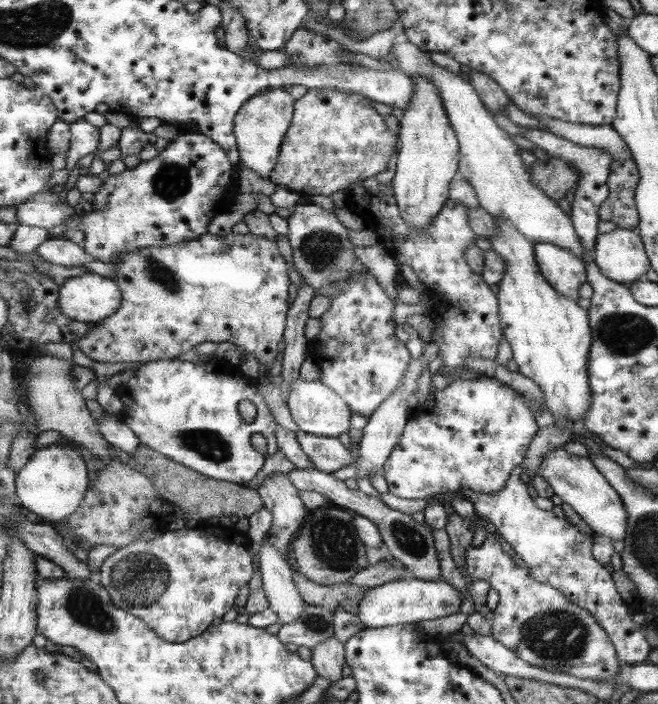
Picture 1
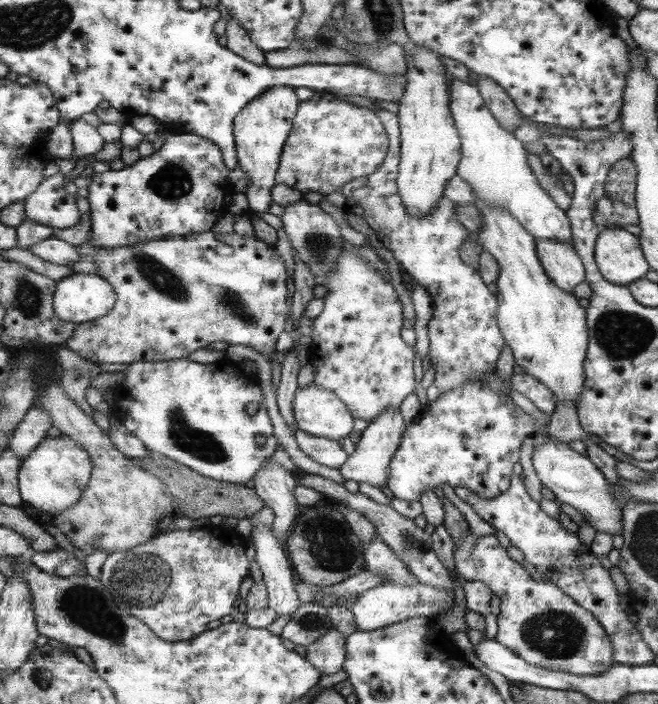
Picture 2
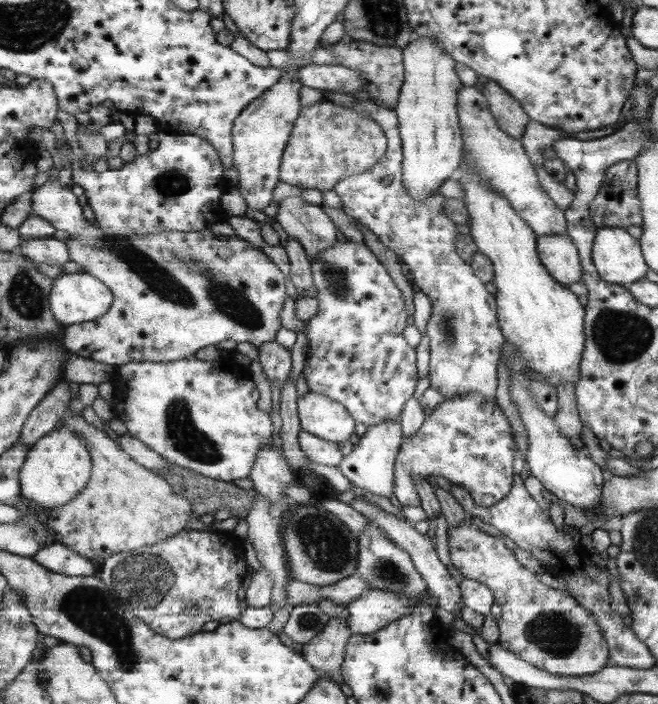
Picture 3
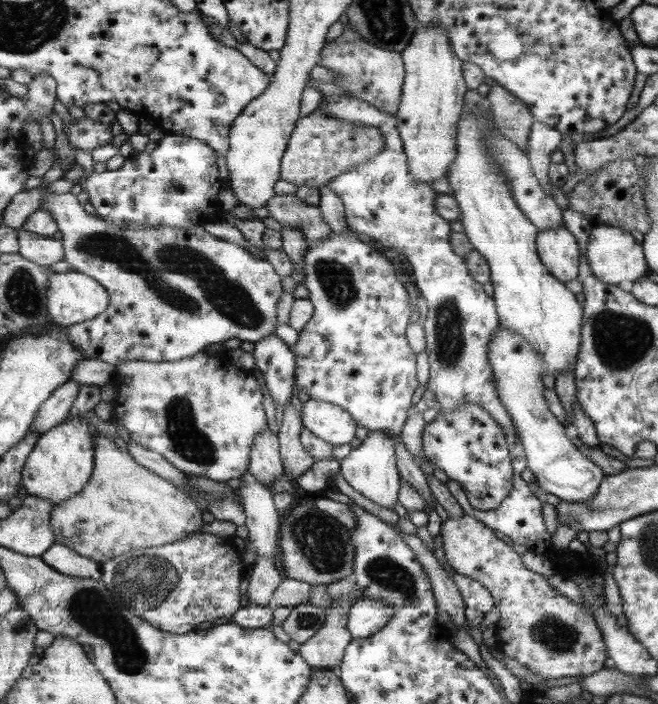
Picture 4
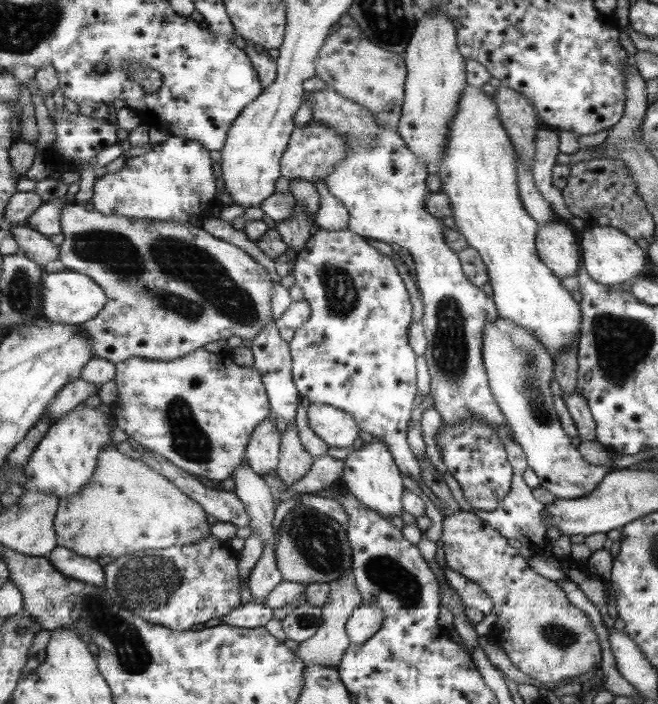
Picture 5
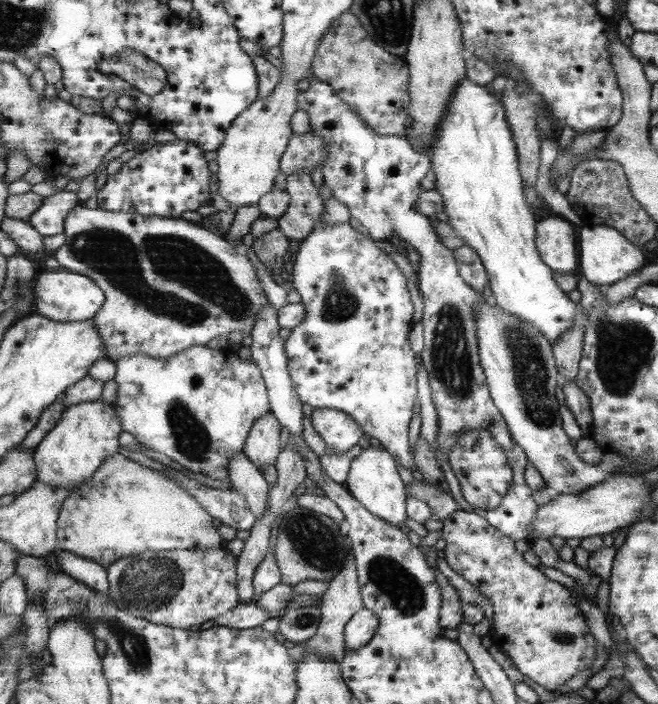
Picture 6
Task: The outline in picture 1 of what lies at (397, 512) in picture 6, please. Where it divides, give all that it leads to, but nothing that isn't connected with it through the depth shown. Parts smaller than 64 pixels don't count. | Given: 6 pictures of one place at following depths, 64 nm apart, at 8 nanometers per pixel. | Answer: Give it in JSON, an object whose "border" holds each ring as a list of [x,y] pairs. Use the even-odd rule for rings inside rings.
{"border":[[[419,355],[417,358],[412,358],[411,362],[407,365],[406,371],[402,374],[402,383],[399,390],[395,390],[391,396],[387,396],[380,404],[380,407],[375,409],[368,416],[365,426],[362,428],[362,439],[358,442],[358,456],[355,460],[354,456],[349,466],[335,470],[331,473],[337,480],[344,481],[347,478],[355,478],[355,476],[368,479],[376,470],[382,470],[382,464],[386,462],[386,458],[393,450],[395,444],[398,443],[399,437],[402,435],[406,422],[409,419],[409,414],[405,412],[407,406],[405,401],[409,396],[416,393],[416,384],[419,375],[428,364],[425,355]]]}

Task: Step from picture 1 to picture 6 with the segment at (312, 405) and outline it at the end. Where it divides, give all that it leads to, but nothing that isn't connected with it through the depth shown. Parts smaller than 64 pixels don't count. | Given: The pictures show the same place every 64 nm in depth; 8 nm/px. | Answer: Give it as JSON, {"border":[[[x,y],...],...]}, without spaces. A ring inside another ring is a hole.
{"border":[[[333,408],[309,409],[308,421],[327,447],[341,454],[355,446],[363,435],[362,429],[347,413]]]}

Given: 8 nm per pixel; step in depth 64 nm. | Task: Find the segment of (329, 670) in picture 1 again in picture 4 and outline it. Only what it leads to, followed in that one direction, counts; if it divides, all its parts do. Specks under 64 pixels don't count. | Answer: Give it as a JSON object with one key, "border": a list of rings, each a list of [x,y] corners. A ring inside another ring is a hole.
{"border":[[[359,597],[333,600],[330,609],[325,610],[324,625],[317,632],[299,645],[299,656],[303,657],[312,668],[336,671],[347,643],[352,639],[346,627],[346,620],[351,603]]]}

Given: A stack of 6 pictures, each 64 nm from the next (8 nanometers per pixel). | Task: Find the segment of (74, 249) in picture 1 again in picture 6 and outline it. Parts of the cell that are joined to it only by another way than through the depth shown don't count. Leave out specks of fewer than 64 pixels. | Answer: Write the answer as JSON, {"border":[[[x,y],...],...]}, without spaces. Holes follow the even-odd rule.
{"border":[[[6,216],[2,229],[13,237],[13,240],[17,242],[23,252],[37,256],[37,258],[51,256],[51,253],[48,253],[43,245],[44,236],[39,234],[34,228],[31,228],[31,225],[26,221]]]}

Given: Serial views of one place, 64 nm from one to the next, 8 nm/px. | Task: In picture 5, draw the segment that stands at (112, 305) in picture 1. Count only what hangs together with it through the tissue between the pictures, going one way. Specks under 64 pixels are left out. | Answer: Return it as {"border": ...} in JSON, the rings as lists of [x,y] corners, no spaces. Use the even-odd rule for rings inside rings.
{"border":[[[64,270],[45,274],[41,278],[39,288],[42,298],[42,317],[54,324],[82,325],[87,320],[94,319],[107,303],[102,288],[83,273]]]}

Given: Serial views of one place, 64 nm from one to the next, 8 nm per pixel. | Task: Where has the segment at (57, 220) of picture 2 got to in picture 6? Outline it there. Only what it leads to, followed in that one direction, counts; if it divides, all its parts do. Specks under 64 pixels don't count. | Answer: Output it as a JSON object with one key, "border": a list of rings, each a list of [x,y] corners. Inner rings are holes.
{"border":[[[81,203],[71,208],[65,215],[62,233],[65,236],[64,242],[58,249],[54,249],[55,251],[51,253],[51,256],[55,258],[63,270],[88,276],[105,294],[105,303],[98,310],[97,315],[91,319],[91,323],[95,326],[95,331],[102,341],[102,350],[104,350],[102,357],[111,361],[129,354],[144,354],[151,358],[167,359],[190,346],[205,345],[209,340],[213,340],[219,335],[227,337],[230,332],[239,332],[241,335],[250,334],[253,325],[255,325],[255,319],[262,310],[261,307],[267,303],[263,288],[257,280],[257,274],[253,276],[253,266],[249,266],[248,258],[245,258],[243,254],[237,254],[225,242],[225,239],[221,240],[221,235],[213,234],[211,231],[205,232],[204,227],[195,225],[190,221],[181,218],[141,216],[130,212],[107,212],[97,207],[95,209],[86,208]]]}

